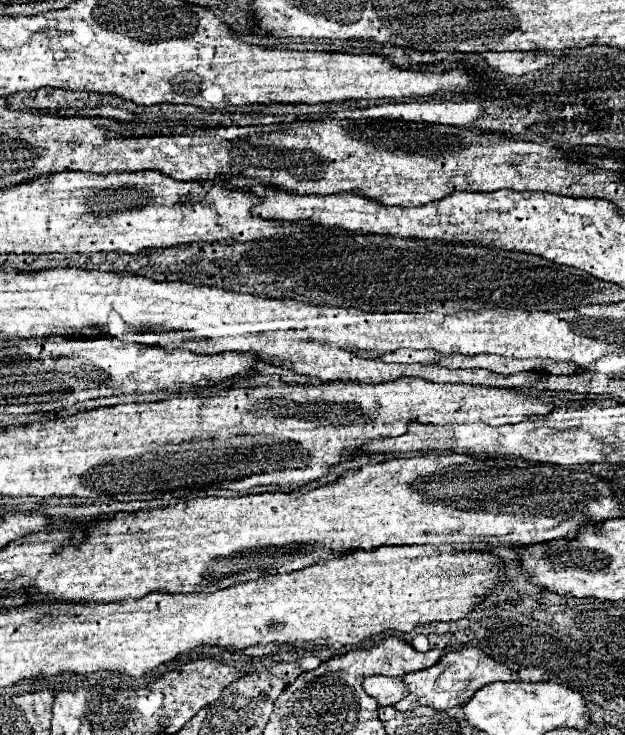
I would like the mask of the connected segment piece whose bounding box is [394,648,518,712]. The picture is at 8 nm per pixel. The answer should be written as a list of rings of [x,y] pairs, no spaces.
[[[462,648],[456,652],[444,654],[432,668],[406,674],[402,680],[408,686],[408,696],[394,706],[396,710],[404,712],[416,706],[430,706],[434,710],[451,712],[452,708],[468,702],[470,696],[482,686],[490,682],[498,682],[498,680],[512,682],[512,680],[518,680],[518,676],[504,664],[486,656],[480,648]]]

